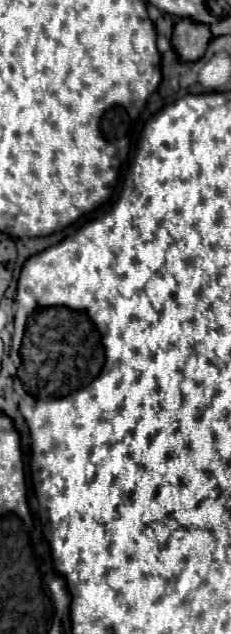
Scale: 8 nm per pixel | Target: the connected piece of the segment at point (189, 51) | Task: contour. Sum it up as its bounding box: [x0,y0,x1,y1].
[171,19,211,61]

